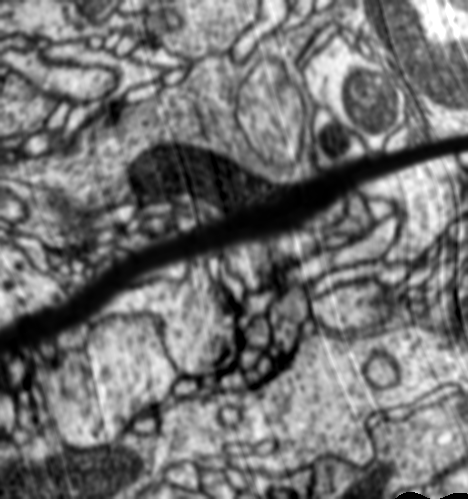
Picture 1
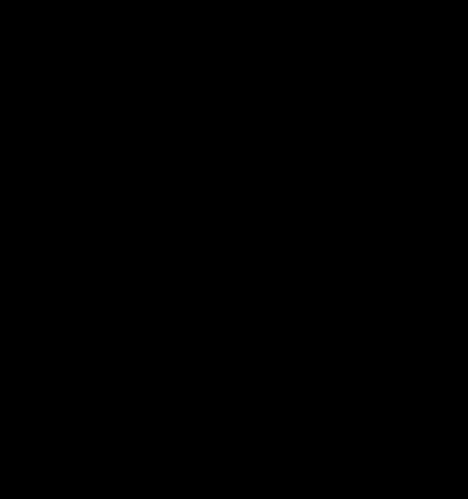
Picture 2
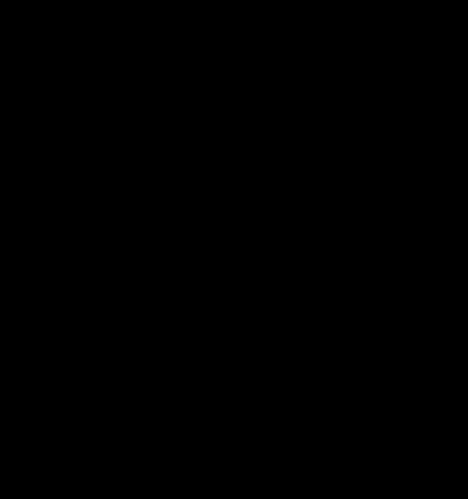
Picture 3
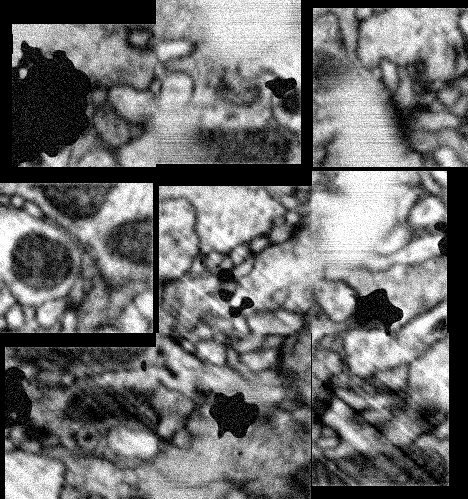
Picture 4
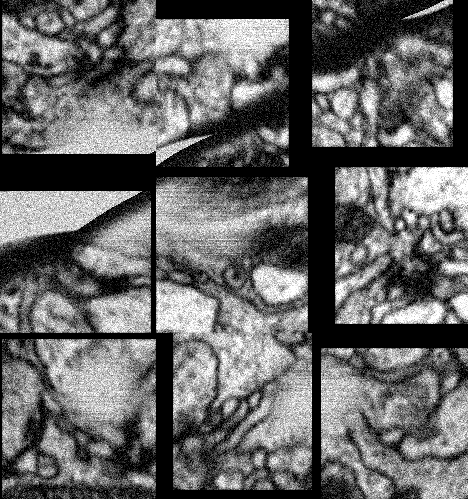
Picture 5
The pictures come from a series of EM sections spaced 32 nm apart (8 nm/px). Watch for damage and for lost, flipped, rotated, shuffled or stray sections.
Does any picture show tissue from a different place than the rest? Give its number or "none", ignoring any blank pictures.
none

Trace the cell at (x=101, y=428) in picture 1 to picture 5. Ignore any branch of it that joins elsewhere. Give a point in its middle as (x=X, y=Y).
(x=179, y=396)

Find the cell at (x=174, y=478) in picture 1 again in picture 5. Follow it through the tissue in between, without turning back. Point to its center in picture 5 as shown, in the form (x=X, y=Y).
(x=232, y=482)

